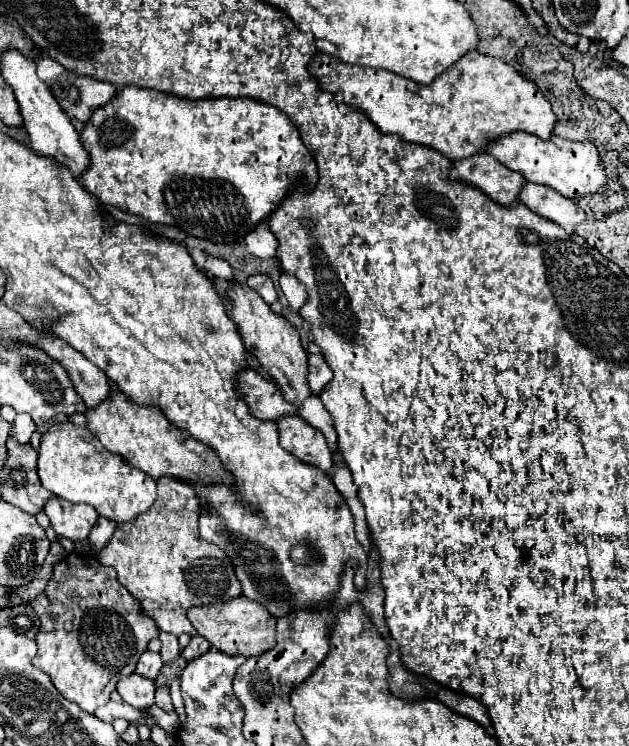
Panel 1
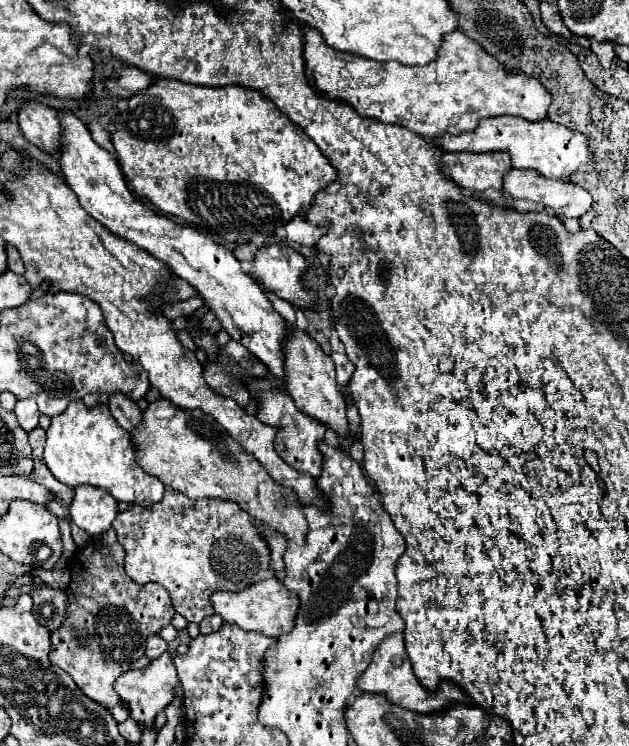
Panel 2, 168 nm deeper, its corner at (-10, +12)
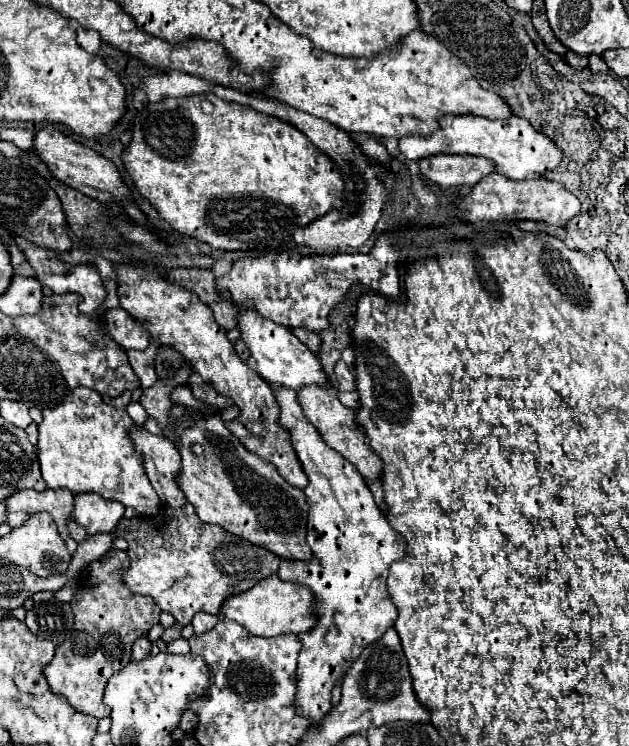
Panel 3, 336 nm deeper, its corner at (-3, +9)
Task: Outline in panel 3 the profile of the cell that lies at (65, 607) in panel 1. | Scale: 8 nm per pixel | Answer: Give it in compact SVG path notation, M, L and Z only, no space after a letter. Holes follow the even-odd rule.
M110 549L102 559L88 565L88 581L70 601L74 613L74 627L66 641L56 647L54 659L44 667L44 675L52 691L64 695L72 707L84 711L96 719L108 717L110 711L102 703L102 693L108 679L130 663L132 645L138 637L144 637L160 617L160 609L152 597L134 595L124 587L120 571L128 567L126 551Z

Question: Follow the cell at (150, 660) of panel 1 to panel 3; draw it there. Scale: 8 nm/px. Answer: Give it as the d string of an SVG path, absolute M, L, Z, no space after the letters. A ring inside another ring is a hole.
M140 637L136 639L134 647L132 647L132 661L142 661L152 653L152 641L148 637Z

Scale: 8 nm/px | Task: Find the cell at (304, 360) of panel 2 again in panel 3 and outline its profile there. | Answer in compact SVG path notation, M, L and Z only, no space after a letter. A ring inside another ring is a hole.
M306 385L302 389L298 389L298 403L302 407L302 413L312 421L312 425L318 429L318 433L322 435L322 439L326 441L328 447L336 449L338 453L342 453L366 479L366 483L374 481L380 477L382 471L382 461L378 459L378 455L374 455L374 451L366 445L366 435L362 431L362 427L356 425L356 413L348 407L344 407L338 397L332 397L328 387L320 387L320 385Z

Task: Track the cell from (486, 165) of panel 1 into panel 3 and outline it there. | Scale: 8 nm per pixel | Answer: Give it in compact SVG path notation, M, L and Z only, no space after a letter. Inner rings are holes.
M434 155L418 161L424 177L440 187L472 189L480 179L494 171L494 163L484 157L466 155Z

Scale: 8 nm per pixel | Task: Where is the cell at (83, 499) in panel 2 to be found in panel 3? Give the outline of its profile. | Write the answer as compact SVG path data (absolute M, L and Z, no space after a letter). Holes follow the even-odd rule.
M92 493L74 495L72 517L90 535L110 533L116 527L116 523L122 519L122 515L124 515L122 503L108 501L100 495L92 495Z

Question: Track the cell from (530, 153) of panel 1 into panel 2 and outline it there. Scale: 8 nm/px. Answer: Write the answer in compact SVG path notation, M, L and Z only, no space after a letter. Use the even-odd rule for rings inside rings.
M497 116L497 118L483 118L475 130L467 132L467 134L459 134L459 136L441 136L433 140L443 152L507 152L511 156L511 164L513 168L519 170L537 170L541 176L545 178L553 178L553 180L569 180L571 172L575 172L579 166L583 164L591 164L593 156L589 152L589 140L587 136L583 136L581 132L573 132L563 124L555 124L547 118L537 120L537 122L529 122L517 116Z

